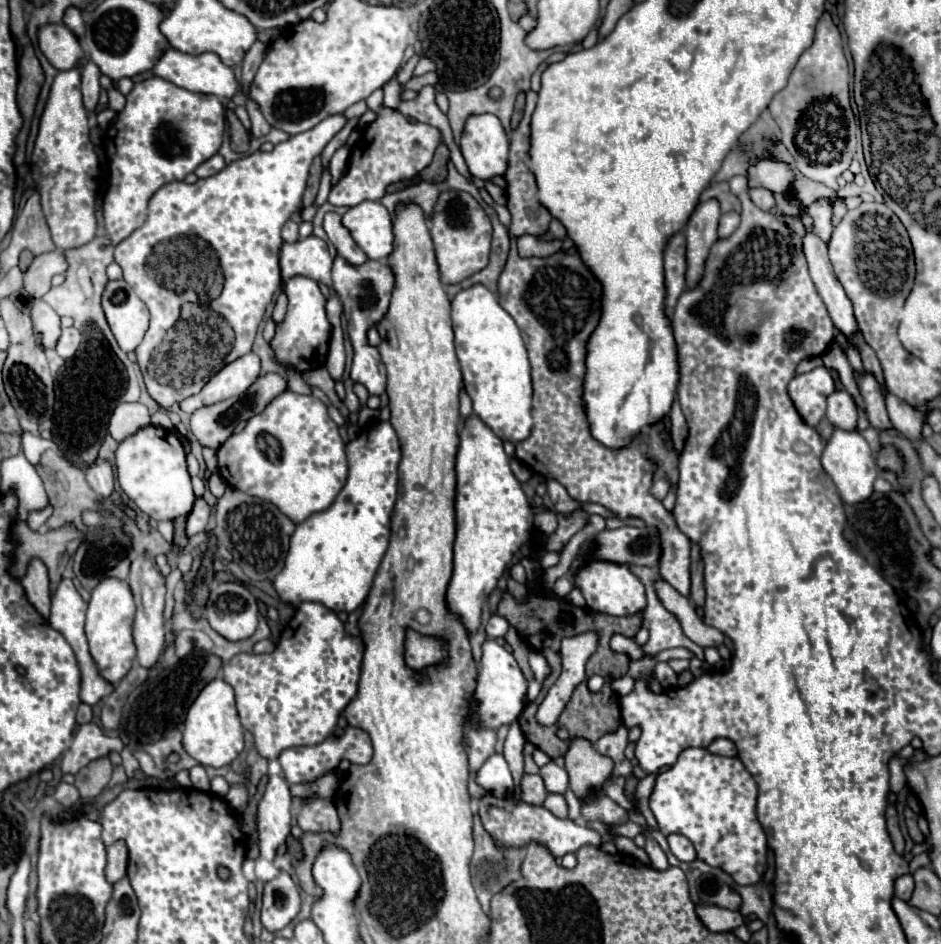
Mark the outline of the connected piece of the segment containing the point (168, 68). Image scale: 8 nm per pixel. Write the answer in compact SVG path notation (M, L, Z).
M170 48L170 50L164 52L164 56L154 66L154 74L164 78L164 80L170 80L172 84L176 84L180 88L186 88L190 92L214 94L218 98L234 98L236 90L240 88L236 78L234 78L234 68L226 66L214 52L186 54L186 52L178 52L178 50Z

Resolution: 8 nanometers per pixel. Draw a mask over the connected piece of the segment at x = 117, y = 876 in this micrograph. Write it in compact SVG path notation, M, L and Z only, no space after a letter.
M116 842L116 846L108 848L108 862L106 862L106 880L116 884L126 876L128 866L128 850L124 850L124 842Z

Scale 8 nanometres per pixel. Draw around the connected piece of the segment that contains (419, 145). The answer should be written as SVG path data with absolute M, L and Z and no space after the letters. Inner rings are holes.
M382 88L374 90L366 98L366 106L376 112L376 120L368 124L360 142L352 146L350 162L346 174L332 186L328 202L334 206L353 207L365 200L378 201L386 194L386 186L416 178L426 166L430 166L442 136L436 128L428 124L410 124L402 112L394 108L386 108L382 104Z

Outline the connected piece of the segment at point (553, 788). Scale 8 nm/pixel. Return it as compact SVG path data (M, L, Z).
M552 760L540 768L540 776L544 780L544 786L552 794L564 794L568 790L568 774L564 768L556 766Z

